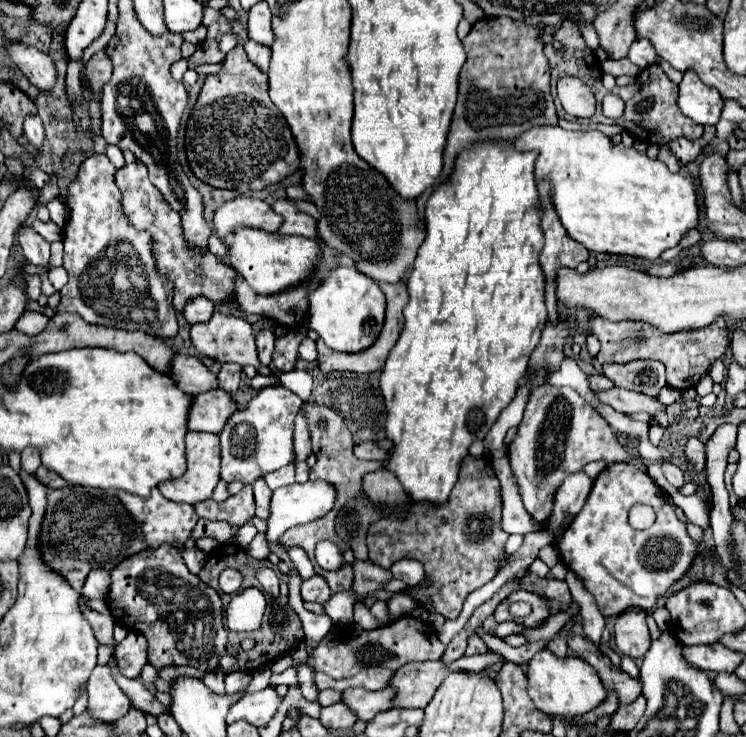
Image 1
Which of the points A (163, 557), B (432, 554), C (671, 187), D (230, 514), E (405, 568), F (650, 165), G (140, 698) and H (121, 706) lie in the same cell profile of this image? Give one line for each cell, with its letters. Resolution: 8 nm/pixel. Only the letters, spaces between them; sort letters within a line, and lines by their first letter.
A
B
C F
D
E
G
H

